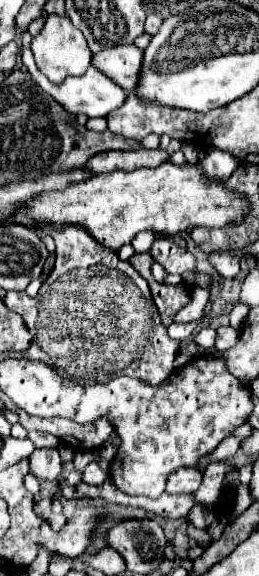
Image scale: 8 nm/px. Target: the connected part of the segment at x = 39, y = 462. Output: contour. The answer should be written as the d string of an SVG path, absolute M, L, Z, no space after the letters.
M34 449L30 455L30 473L44 481L56 481L64 471L64 461L58 449Z

